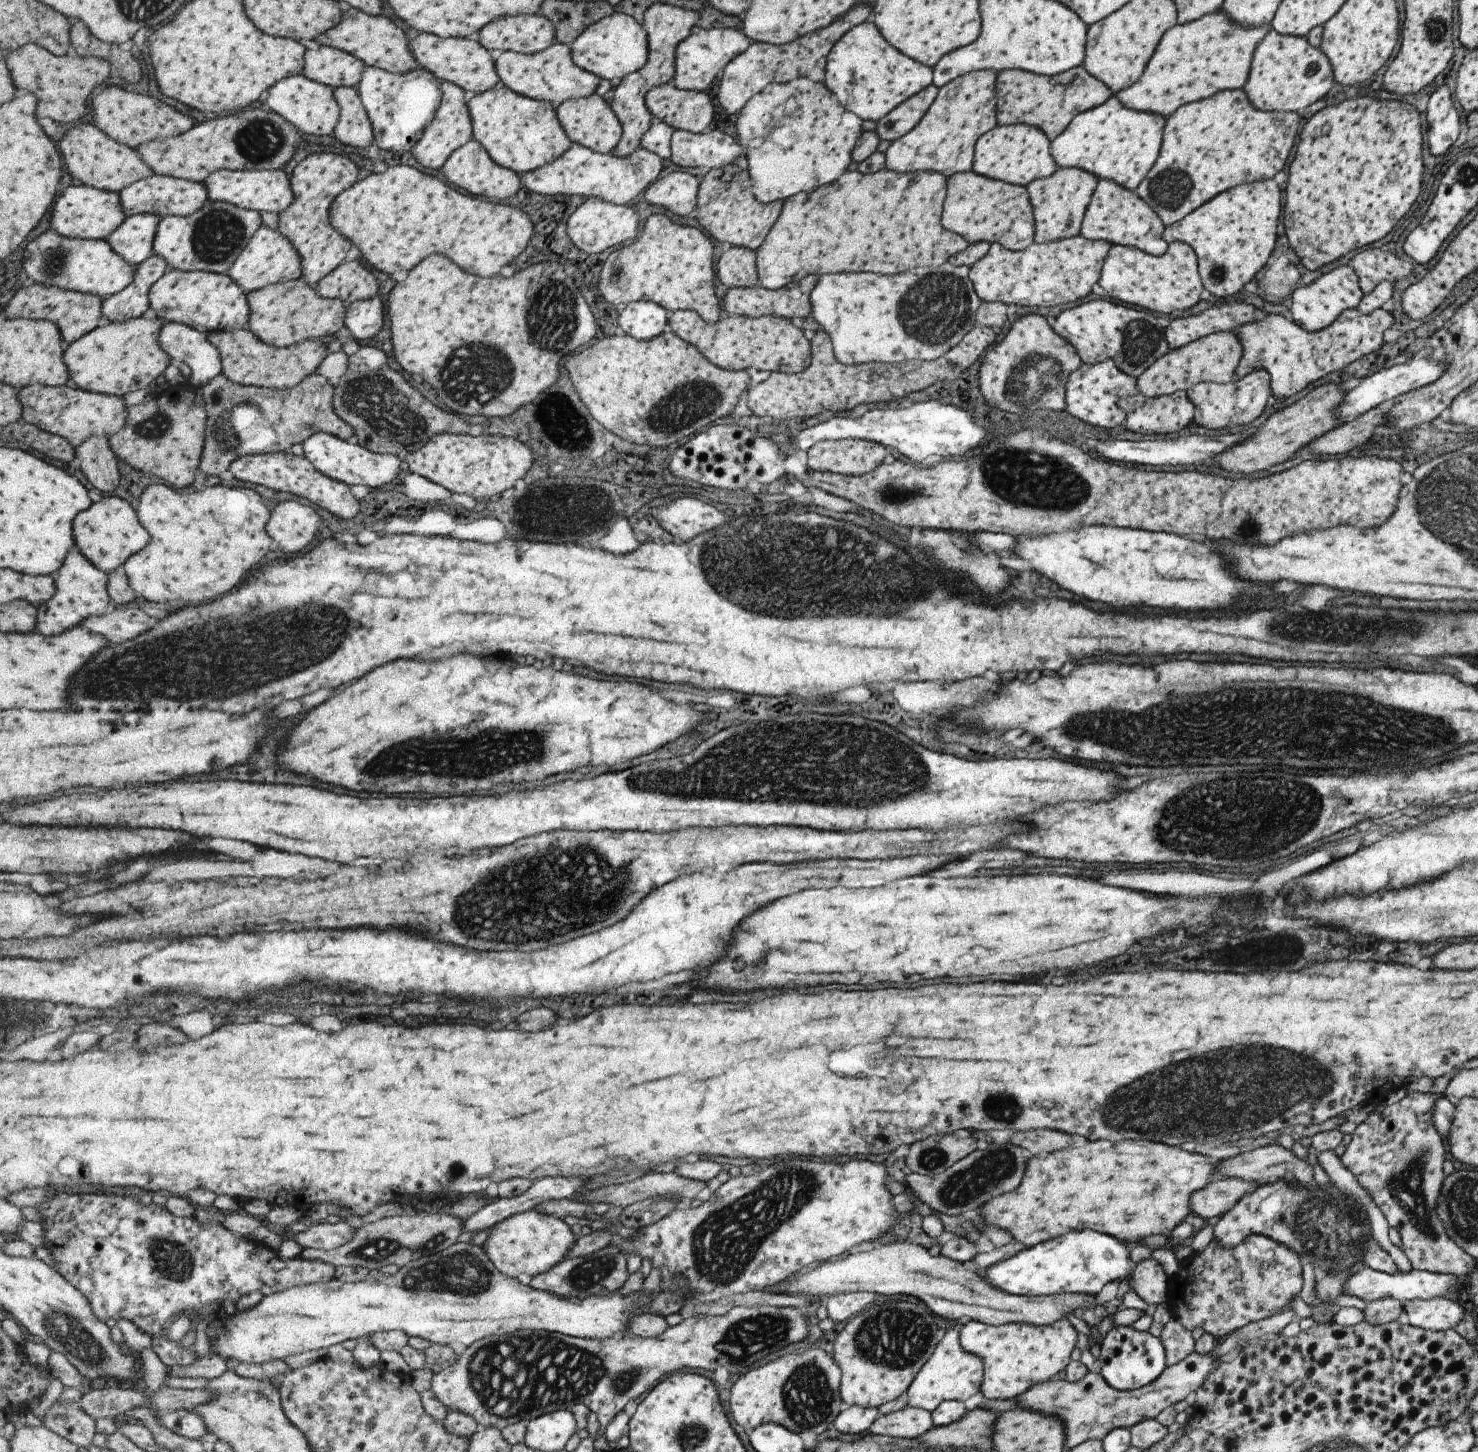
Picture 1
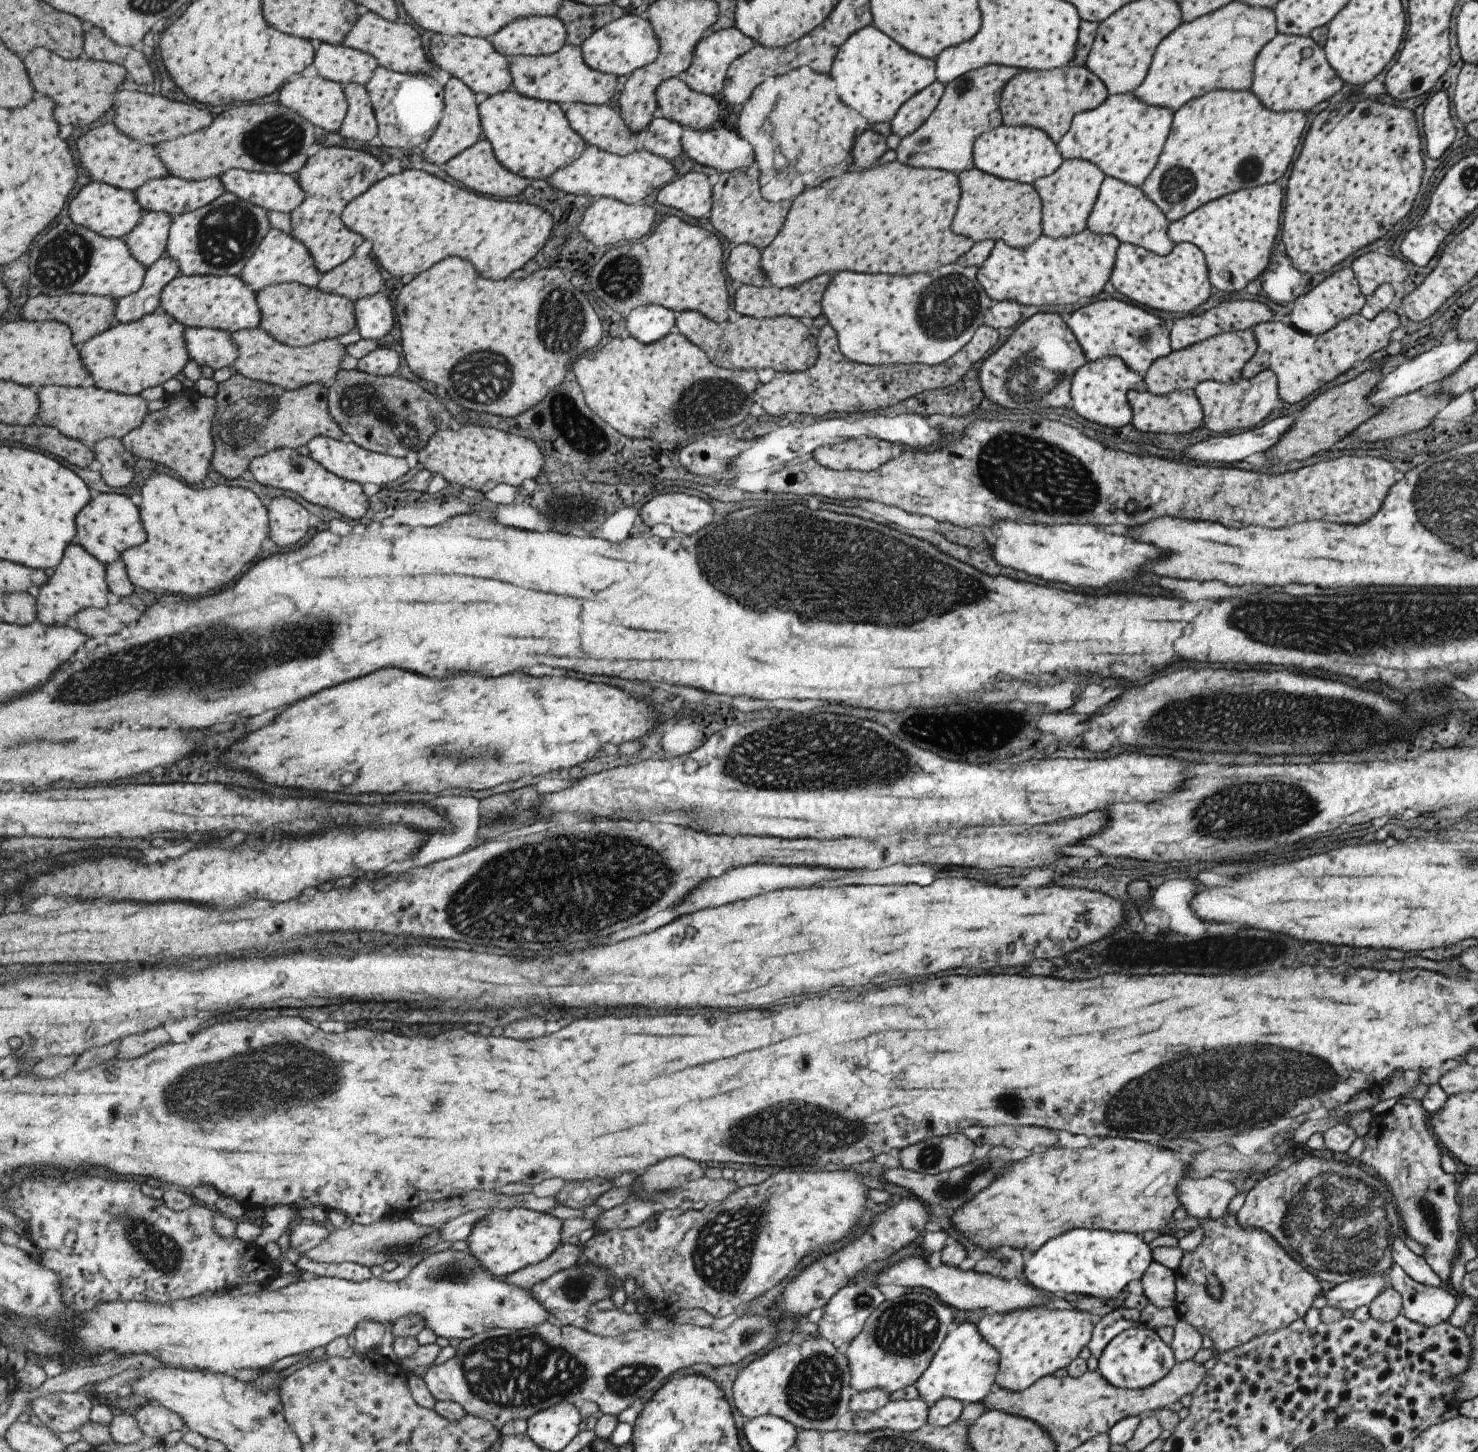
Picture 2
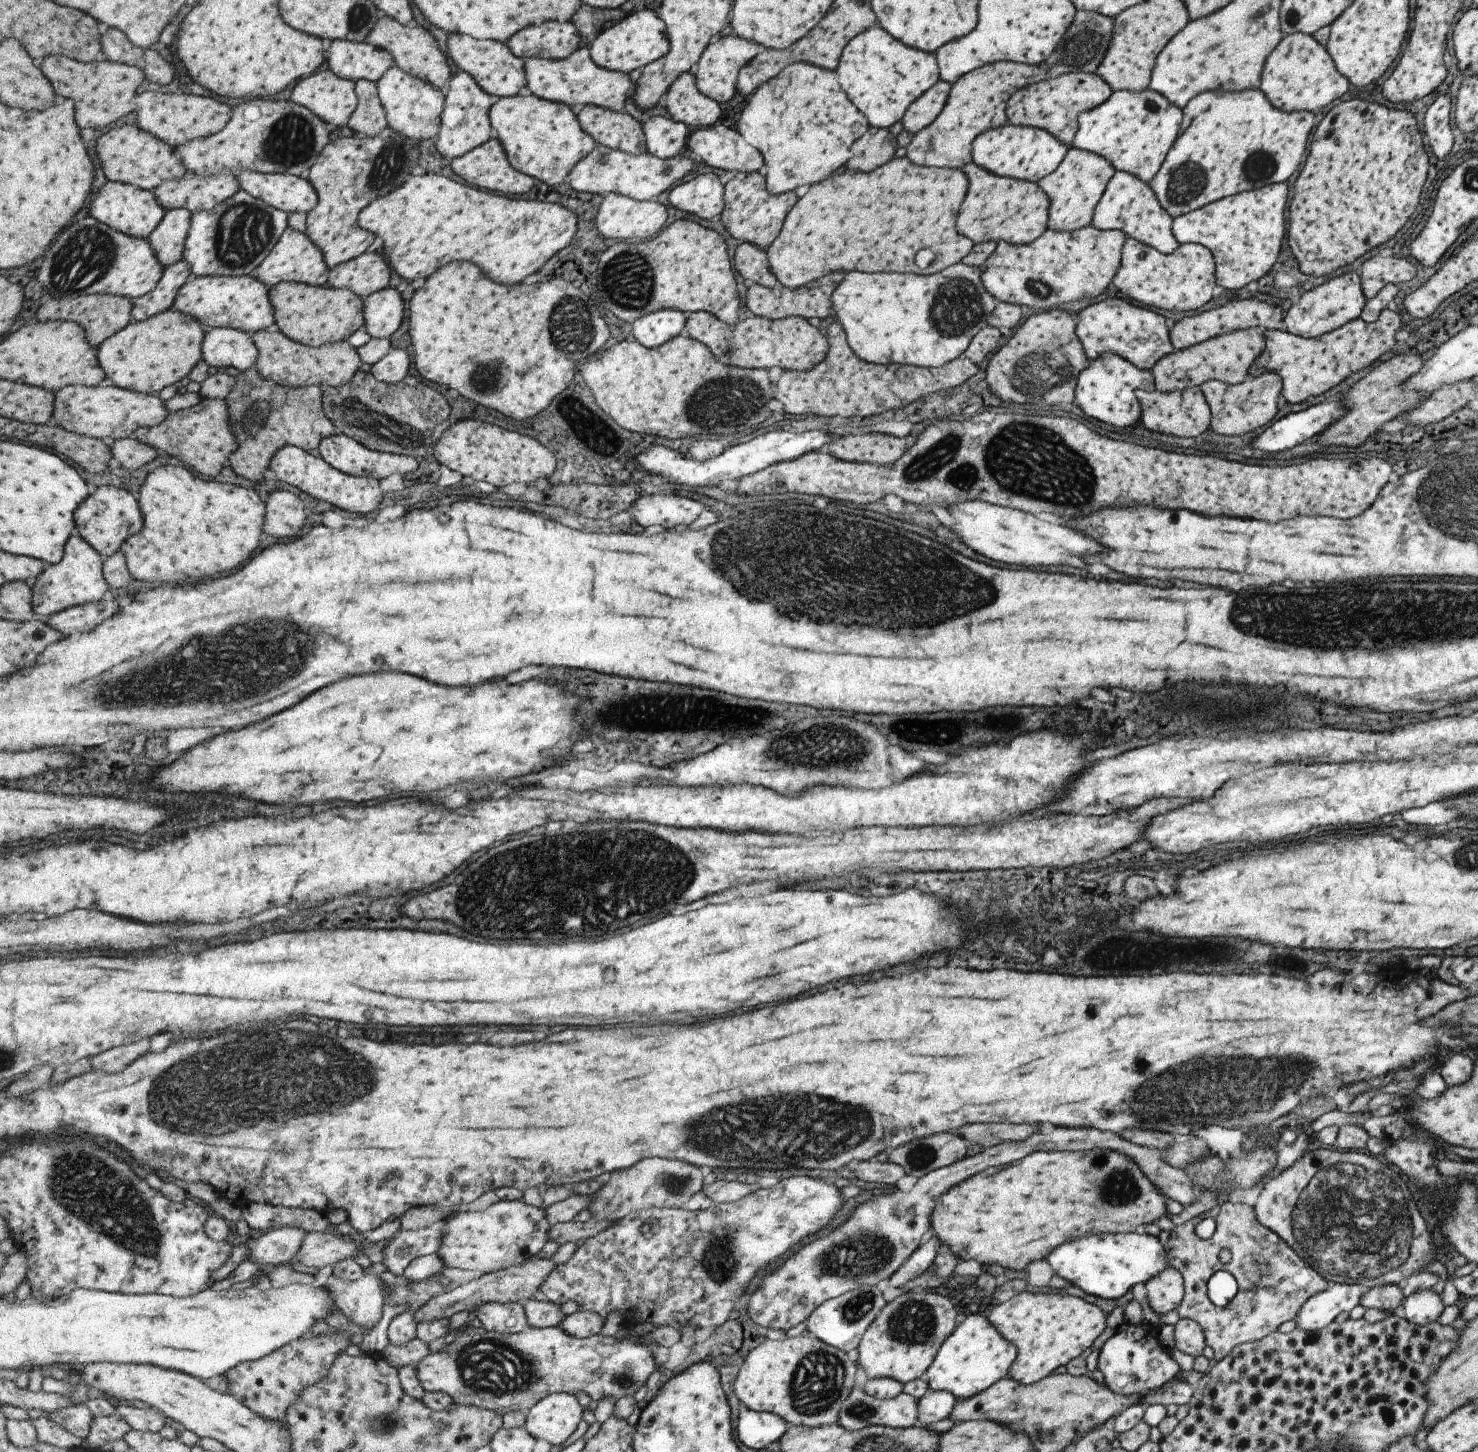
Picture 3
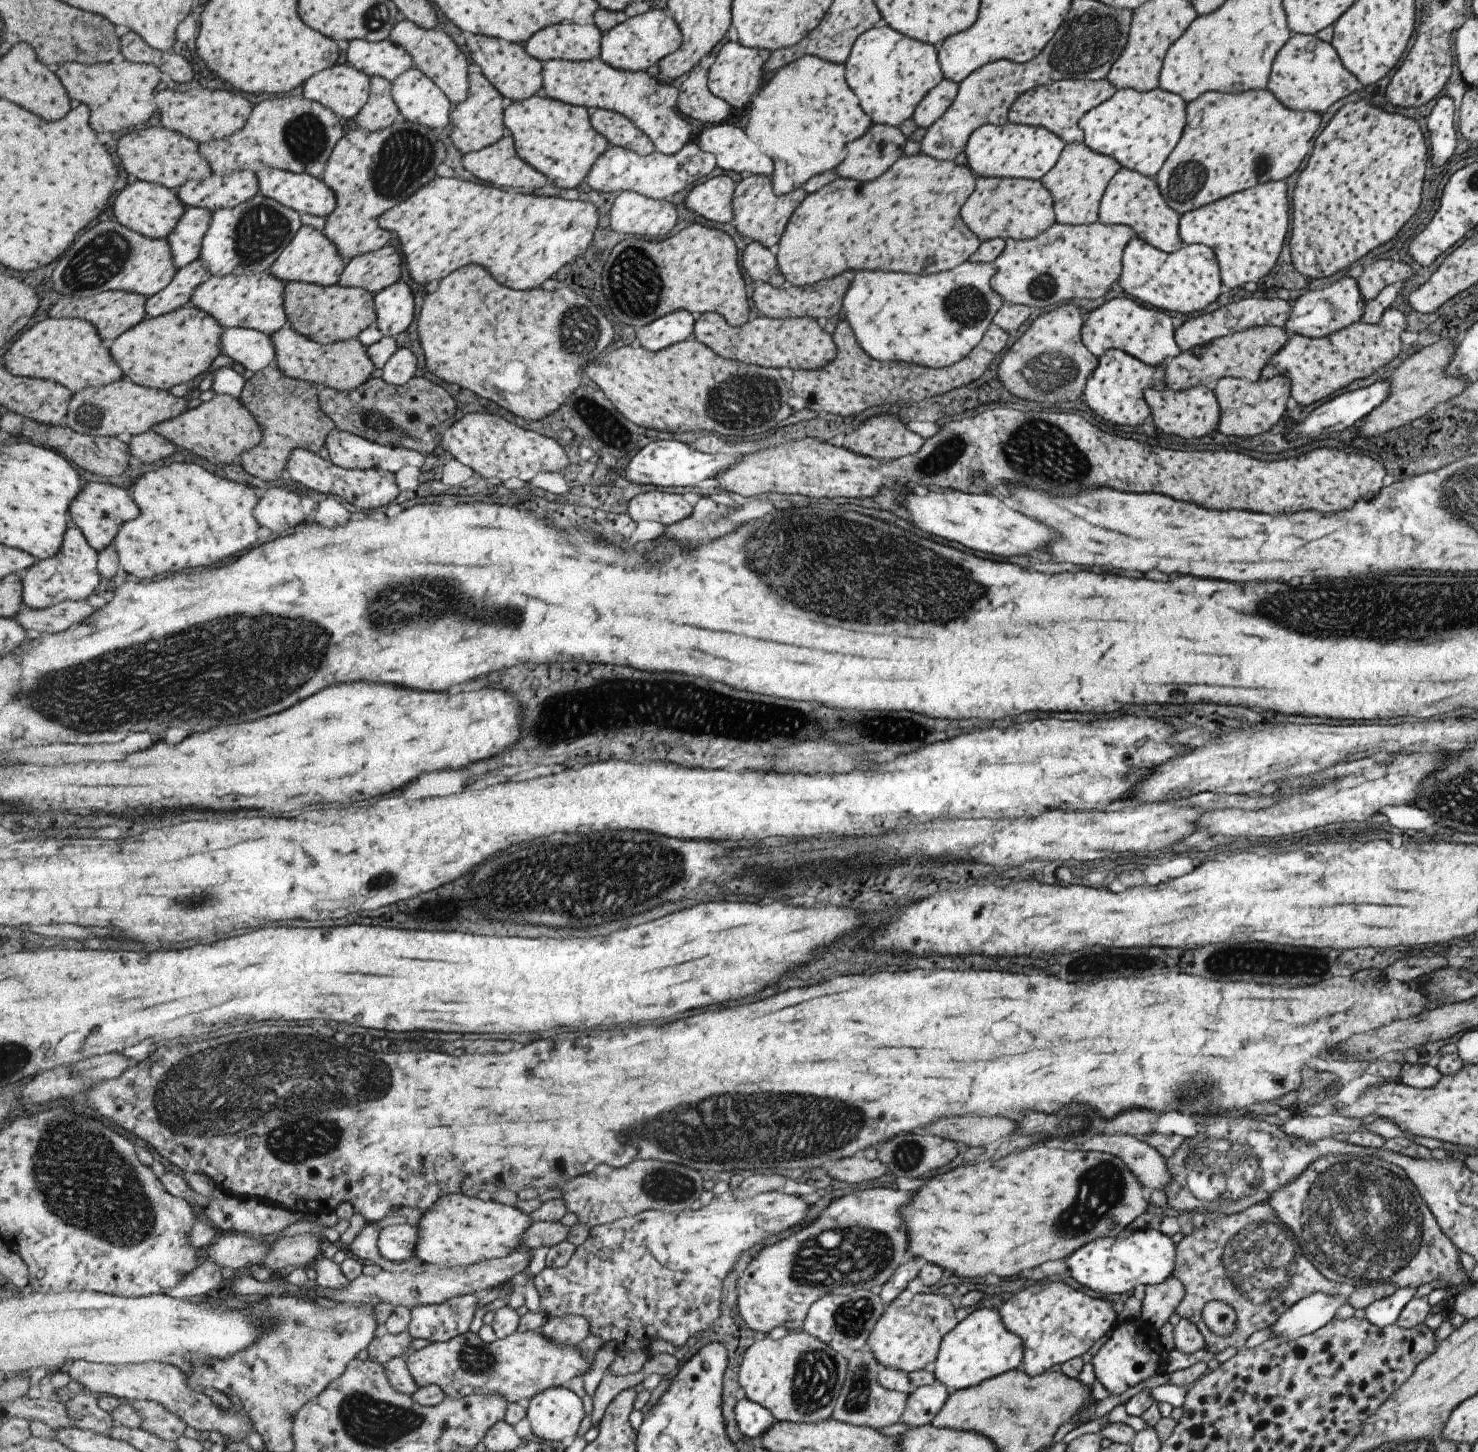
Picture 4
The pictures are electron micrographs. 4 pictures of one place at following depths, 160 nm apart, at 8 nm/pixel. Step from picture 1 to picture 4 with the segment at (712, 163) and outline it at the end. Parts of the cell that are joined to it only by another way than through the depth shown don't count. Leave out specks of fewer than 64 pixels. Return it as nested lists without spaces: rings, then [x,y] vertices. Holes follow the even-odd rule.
[[[731,124],[711,125],[697,138],[699,148],[714,156],[716,166],[731,172],[749,172],[752,175],[770,176],[773,164],[767,154],[761,152],[749,140],[744,130]]]

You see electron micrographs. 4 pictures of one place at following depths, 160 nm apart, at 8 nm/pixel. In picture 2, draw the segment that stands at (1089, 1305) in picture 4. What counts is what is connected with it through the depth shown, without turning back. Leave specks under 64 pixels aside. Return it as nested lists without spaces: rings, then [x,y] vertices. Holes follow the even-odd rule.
[[[1043,1306],[986,1314],[976,1323],[976,1327],[982,1339],[996,1348],[999,1355],[994,1384],[1019,1392],[1036,1380],[1053,1374],[1057,1368],[1066,1367],[1089,1342],[1093,1325],[1089,1312]]]

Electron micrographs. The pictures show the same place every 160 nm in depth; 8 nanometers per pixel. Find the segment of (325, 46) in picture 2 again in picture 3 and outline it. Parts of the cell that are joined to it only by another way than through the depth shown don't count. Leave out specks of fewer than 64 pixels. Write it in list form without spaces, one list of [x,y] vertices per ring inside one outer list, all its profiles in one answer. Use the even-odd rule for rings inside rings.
[[[332,41],[327,57],[329,69],[354,81],[367,79],[378,83],[390,68],[396,66],[392,52],[367,42]]]

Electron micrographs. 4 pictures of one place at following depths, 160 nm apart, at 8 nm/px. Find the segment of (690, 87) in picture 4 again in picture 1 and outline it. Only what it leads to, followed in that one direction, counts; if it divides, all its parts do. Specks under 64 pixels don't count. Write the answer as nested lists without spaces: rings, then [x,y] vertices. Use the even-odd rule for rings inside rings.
[[[670,82],[645,94],[648,112],[671,129],[703,133],[713,121],[713,106],[703,91],[674,88]]]

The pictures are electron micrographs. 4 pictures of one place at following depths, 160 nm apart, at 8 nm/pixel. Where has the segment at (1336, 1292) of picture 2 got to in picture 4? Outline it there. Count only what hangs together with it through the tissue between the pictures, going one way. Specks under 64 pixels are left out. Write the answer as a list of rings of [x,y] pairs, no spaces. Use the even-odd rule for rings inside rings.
[[[1316,1292],[1292,1304],[1270,1326],[1270,1337],[1292,1341],[1321,1328],[1334,1318],[1335,1311],[1345,1303],[1339,1295]]]

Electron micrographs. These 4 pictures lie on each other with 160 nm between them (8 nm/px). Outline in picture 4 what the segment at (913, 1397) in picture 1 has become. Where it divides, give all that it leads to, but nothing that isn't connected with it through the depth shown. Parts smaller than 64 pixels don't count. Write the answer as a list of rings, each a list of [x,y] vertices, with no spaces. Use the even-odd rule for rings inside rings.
[[[977,1308],[943,1336],[930,1369],[934,1377],[951,1392],[1020,1368],[1022,1352],[1022,1340],[1002,1325],[998,1310]]]

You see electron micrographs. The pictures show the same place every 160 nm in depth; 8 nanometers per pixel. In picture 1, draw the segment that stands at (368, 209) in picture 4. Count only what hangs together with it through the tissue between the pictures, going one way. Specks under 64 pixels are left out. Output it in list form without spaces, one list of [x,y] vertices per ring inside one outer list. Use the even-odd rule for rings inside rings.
[[[335,152],[313,153],[305,157],[291,173],[291,181],[294,192],[296,193],[295,202],[279,213],[278,230],[283,233],[293,246],[300,252],[303,267],[303,279],[313,288],[316,289],[321,280],[324,280],[331,272],[334,272],[341,262],[345,262],[349,250],[353,244],[339,234],[338,230],[332,223],[332,204],[336,198],[351,188],[359,178],[359,165],[355,164],[351,158],[335,154]]]

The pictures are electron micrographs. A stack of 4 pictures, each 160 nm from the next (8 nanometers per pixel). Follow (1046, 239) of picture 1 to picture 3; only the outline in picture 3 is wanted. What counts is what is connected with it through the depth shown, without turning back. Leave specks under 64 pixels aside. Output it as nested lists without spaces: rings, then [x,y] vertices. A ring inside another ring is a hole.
[[[1068,147],[1057,168],[1036,182],[1049,199],[1046,228],[1071,232],[1089,225],[1094,208],[1114,171],[1103,157],[1076,147]]]

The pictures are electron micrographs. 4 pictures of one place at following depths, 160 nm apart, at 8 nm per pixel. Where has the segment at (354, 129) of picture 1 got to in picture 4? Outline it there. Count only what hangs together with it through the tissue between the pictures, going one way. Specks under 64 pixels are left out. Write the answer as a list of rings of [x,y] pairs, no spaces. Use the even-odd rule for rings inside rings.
[[[379,75],[372,77],[371,96],[355,118],[359,127],[375,132],[396,122],[402,112],[393,98],[392,90],[392,81],[389,79]]]

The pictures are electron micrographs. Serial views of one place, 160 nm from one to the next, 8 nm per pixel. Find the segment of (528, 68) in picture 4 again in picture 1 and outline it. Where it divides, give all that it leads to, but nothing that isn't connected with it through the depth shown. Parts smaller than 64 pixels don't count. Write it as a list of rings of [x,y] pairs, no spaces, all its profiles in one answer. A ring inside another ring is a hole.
[[[421,33],[411,40],[410,47],[420,62],[421,68],[429,69],[441,81],[453,82],[458,87],[478,93],[484,93],[495,86],[502,85],[496,69],[496,53],[485,48],[476,38],[445,39],[433,33]]]

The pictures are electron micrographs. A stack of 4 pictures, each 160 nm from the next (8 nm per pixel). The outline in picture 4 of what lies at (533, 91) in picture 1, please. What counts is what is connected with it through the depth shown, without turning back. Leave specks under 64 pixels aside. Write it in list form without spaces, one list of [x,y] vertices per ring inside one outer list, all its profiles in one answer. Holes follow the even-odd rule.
[[[601,58],[588,61],[551,59],[543,64],[547,96],[590,110],[609,109],[621,113],[649,137],[657,152],[664,155],[676,153],[690,141],[692,126],[677,113],[678,88],[673,87],[671,82],[662,83],[647,71],[614,69]]]

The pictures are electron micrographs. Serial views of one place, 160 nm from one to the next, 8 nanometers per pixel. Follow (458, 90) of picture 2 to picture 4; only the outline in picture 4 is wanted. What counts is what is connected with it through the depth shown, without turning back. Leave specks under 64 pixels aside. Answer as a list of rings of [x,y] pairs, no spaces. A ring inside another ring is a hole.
[[[474,69],[470,74],[469,96],[465,102],[455,107],[452,114],[451,140],[453,140],[453,146],[465,155],[499,142],[507,135],[504,114],[513,103],[514,100],[504,97],[482,70]]]

